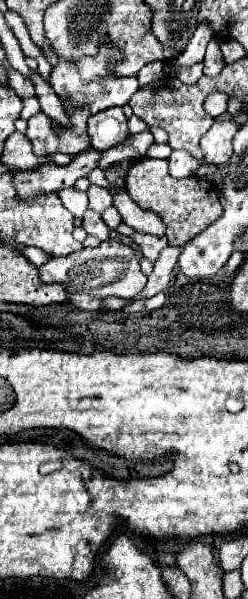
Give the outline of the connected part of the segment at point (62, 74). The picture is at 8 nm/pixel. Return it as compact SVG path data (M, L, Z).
M99 46L95 56L81 58L81 62L59 60L59 64L53 66L49 84L57 92L61 102L79 102L79 106L87 106L91 110L91 116L111 106L125 106L131 94L139 90L139 80L131 76L115 78L115 74L107 74L107 62L111 62L111 58L115 58L115 50L111 50L111 46Z

